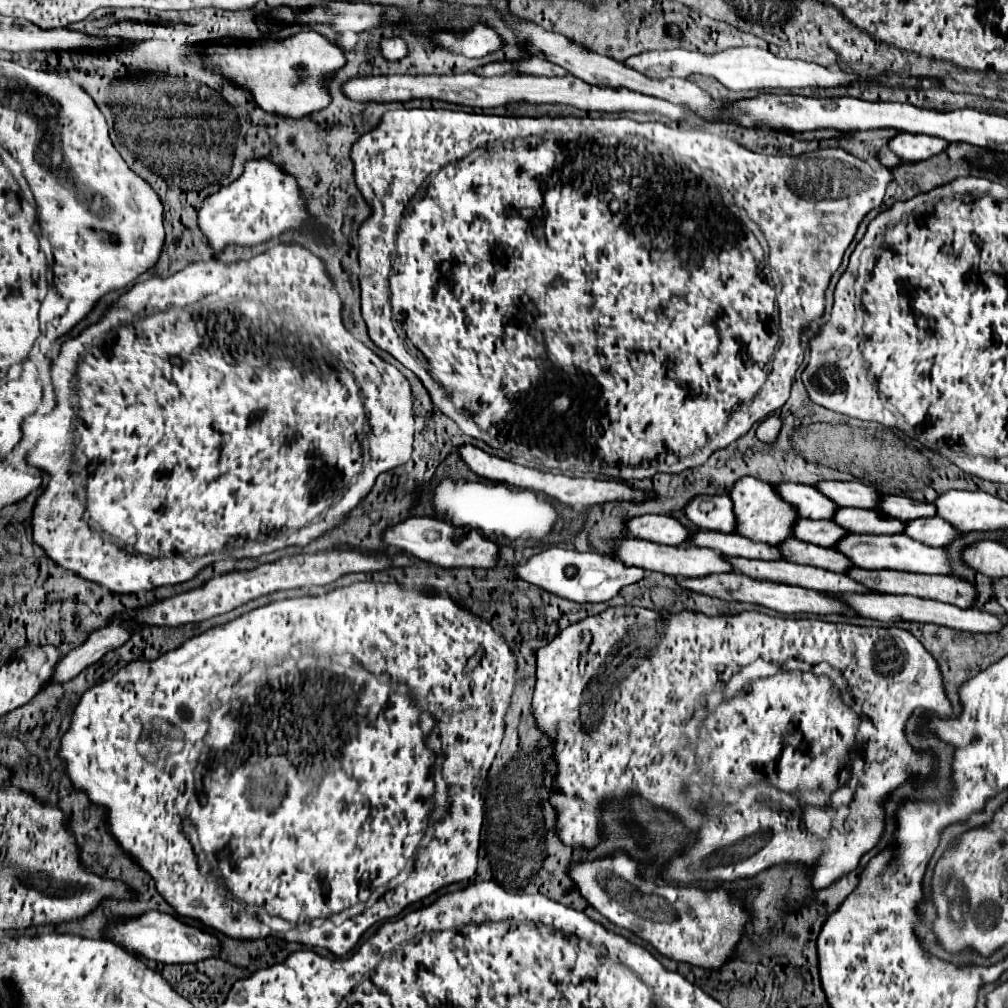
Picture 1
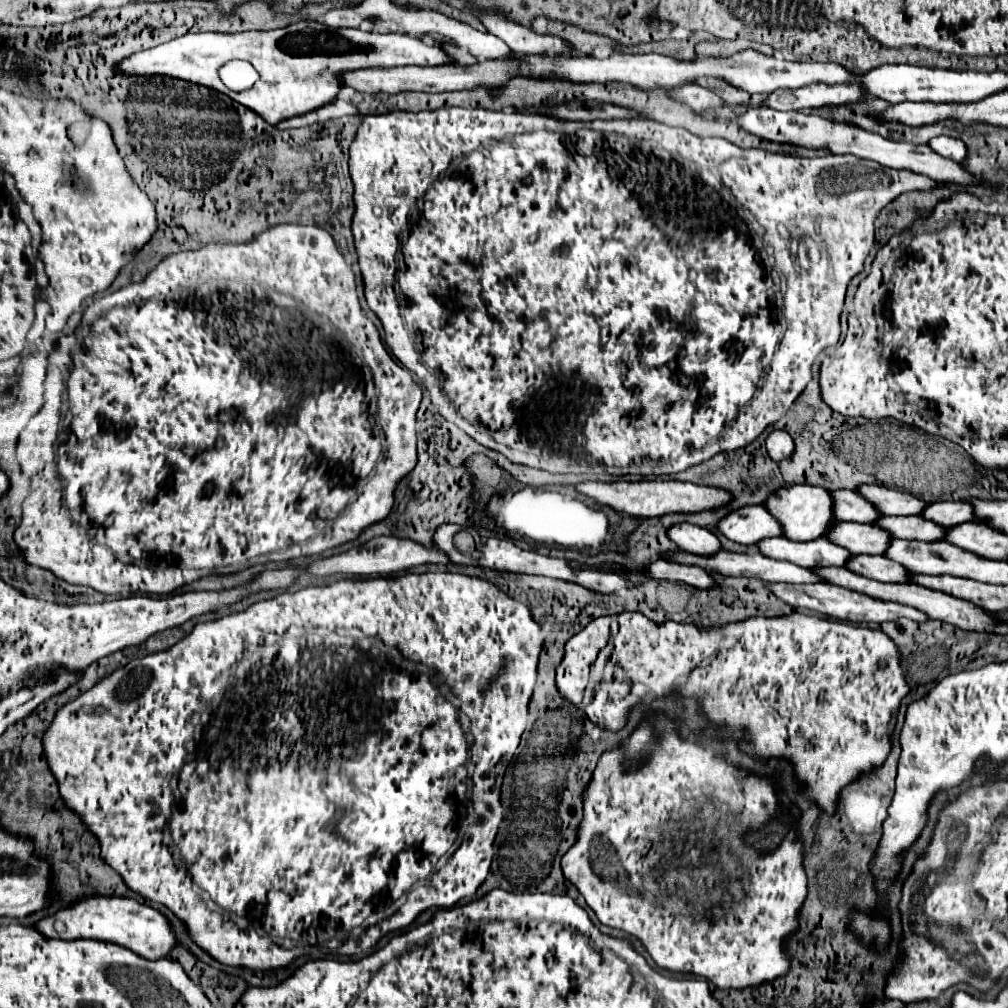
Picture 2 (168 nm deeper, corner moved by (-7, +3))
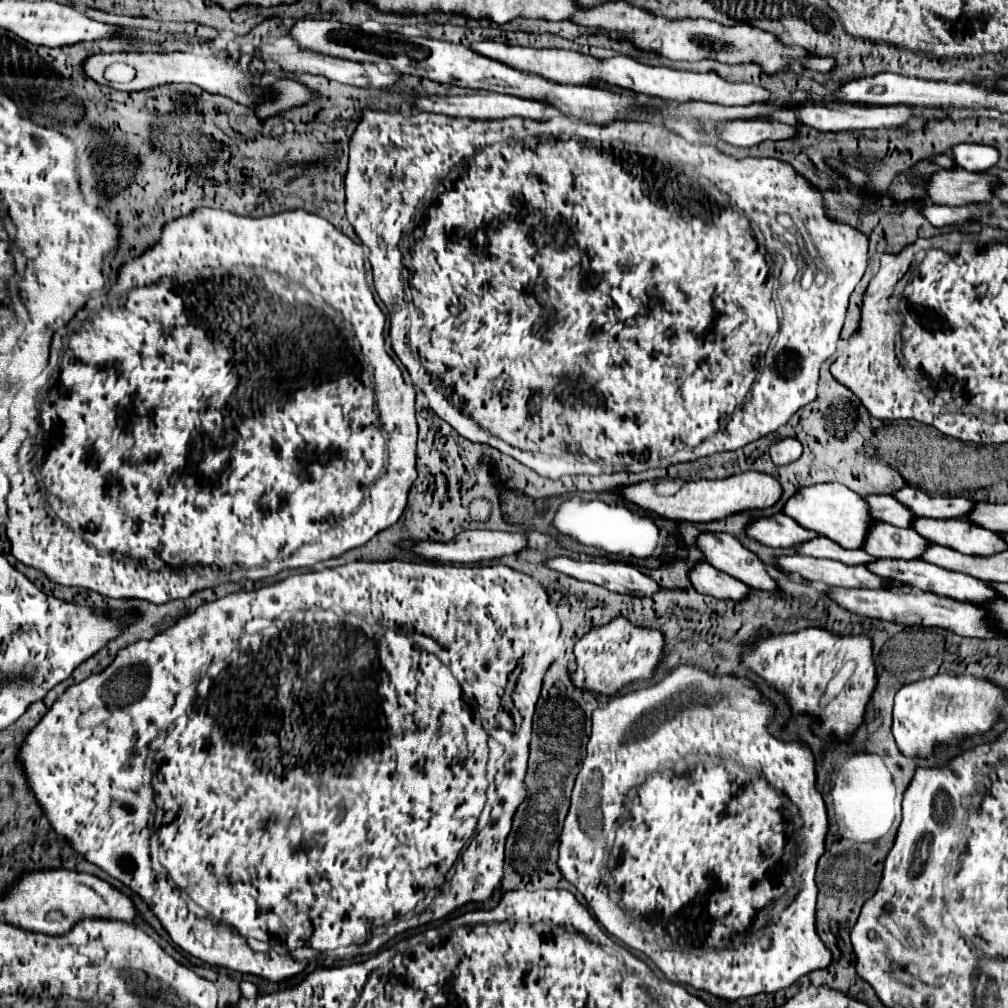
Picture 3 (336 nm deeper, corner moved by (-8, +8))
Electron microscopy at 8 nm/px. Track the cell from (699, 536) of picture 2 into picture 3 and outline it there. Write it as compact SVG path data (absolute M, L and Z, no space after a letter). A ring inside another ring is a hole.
M703 533L699 537L699 549L715 569L743 581L749 587L765 591L779 589L777 581L767 573L765 563L759 561L759 557L743 547L735 537L727 533Z

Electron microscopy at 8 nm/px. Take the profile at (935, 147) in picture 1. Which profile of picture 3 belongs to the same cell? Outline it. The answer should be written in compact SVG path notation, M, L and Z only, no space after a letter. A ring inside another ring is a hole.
M959 143L953 147L953 157L961 169L979 173L997 165L999 151L983 143Z

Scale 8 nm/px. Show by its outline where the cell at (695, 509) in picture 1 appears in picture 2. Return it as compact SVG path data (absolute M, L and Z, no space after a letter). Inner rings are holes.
M742 506L718 520L718 530L732 542L756 544L762 538L782 536L780 524L766 512L764 506Z

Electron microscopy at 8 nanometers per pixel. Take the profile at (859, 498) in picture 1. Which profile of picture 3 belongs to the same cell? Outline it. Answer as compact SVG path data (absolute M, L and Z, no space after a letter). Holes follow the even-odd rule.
M903 487L899 493L893 493L893 497L899 497L903 505L907 505L917 517L931 517L931 519L961 519L967 517L975 501L965 497L931 497L921 489L915 487Z

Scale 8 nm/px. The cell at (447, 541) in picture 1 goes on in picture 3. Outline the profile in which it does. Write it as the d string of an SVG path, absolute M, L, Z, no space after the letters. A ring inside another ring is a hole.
M555 557L549 559L545 565L579 581L587 581L615 593L651 597L661 589L657 581L625 563L593 563L593 561L575 561L569 557Z

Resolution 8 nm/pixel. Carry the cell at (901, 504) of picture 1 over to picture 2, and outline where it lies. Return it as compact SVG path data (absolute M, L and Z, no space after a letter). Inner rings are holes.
M932 502L922 510L922 518L936 522L944 528L976 520L970 502Z

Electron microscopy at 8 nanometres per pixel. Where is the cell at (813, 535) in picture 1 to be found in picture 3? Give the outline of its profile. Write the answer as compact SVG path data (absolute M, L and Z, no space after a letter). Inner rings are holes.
M887 523L875 525L863 549L877 559L921 559L931 541L921 537L915 529L895 529Z

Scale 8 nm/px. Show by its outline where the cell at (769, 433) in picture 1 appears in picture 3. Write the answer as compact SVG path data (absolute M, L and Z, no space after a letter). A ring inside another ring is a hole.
M791 437L779 441L771 447L771 459L775 465L789 465L789 463L797 461L801 457L801 453L803 453L801 445Z

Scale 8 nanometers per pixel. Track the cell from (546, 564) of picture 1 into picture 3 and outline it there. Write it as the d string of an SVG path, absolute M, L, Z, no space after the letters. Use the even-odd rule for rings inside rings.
M699 563L691 573L691 583L693 587L703 593L703 595L711 595L715 599L731 599L731 601L743 601L749 597L751 587L743 585L739 579L735 577L727 577L727 573L719 573L719 569L715 569L709 563Z

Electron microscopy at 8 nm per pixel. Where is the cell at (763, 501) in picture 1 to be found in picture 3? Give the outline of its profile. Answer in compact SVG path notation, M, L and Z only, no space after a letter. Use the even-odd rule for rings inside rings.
M819 483L813 487L799 489L799 493L795 493L787 501L783 513L793 517L799 525L803 525L811 531L817 531L823 537L833 539L835 543L839 543L845 549L861 549L867 539L869 527L873 523L865 497L853 493L851 489L847 489L841 483Z

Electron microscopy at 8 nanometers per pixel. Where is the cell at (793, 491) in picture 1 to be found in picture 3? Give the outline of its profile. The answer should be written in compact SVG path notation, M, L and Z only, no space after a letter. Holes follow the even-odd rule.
M867 497L867 503L871 505L871 513L889 525L911 527L915 521L913 511L899 503L895 497Z

